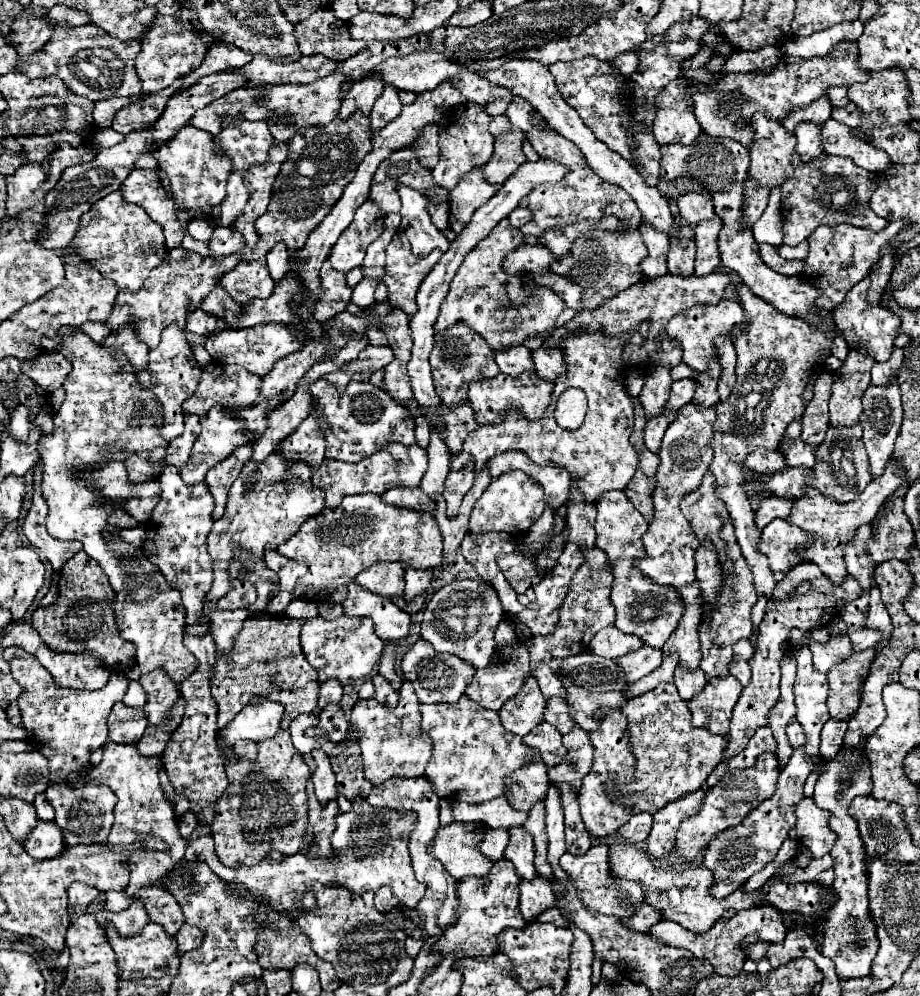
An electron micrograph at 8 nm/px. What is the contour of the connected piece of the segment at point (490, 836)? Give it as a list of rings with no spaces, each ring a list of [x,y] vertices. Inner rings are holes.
[[[491,830],[487,832],[487,836],[483,836],[483,842],[479,844],[479,850],[483,850],[483,854],[487,854],[487,858],[491,858],[493,862],[503,858],[503,850],[509,842],[509,834],[507,830]]]

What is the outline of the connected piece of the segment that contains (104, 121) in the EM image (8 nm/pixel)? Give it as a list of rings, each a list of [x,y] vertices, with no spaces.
[[[133,96],[133,98],[107,98],[101,102],[95,102],[95,110],[93,110],[93,120],[97,126],[101,128],[109,128],[111,120],[115,116],[115,112],[131,102],[137,102],[141,96]]]

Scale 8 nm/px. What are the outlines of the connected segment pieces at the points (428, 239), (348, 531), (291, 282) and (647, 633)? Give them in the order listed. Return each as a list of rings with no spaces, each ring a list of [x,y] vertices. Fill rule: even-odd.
[[[399,186],[401,196],[401,230],[411,242],[411,252],[419,258],[425,258],[431,250],[447,252],[445,234],[433,226],[431,216],[427,214],[427,200],[421,192]]]
[[[375,494],[343,498],[337,510],[325,510],[309,518],[301,530],[277,550],[309,566],[307,576],[299,578],[295,586],[295,598],[317,602],[325,592],[325,600],[337,604],[347,596],[351,578],[375,562],[405,562],[415,570],[429,570],[443,562],[443,538],[435,518],[431,514],[389,506]]]
[[[287,274],[277,282],[271,298],[255,300],[243,308],[243,314],[239,316],[239,326],[251,328],[251,326],[271,324],[271,322],[281,322],[281,324],[293,322],[295,314],[291,314],[291,298],[301,292],[303,286],[299,286],[299,282],[295,282],[295,278]]]
[[[611,490],[603,494],[603,498],[595,504],[597,506],[597,546],[609,556],[609,562],[613,564],[613,586],[611,586],[611,604],[615,606],[615,626],[625,632],[639,636],[647,646],[661,650],[667,638],[673,634],[681,614],[683,614],[683,602],[677,596],[673,586],[661,586],[655,584],[651,578],[645,578],[635,566],[635,558],[643,558],[645,548],[641,537],[647,530],[647,520],[631,506],[627,496],[619,490]],[[641,610],[653,610],[651,620],[641,620]]]

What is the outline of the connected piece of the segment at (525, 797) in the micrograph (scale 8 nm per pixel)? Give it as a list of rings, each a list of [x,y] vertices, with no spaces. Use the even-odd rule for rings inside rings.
[[[531,762],[515,774],[507,774],[507,786],[511,786],[511,794],[507,794],[507,802],[515,806],[515,810],[529,812],[533,804],[541,802],[547,794],[549,780],[547,768],[543,762]]]

